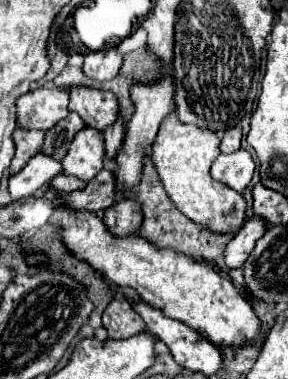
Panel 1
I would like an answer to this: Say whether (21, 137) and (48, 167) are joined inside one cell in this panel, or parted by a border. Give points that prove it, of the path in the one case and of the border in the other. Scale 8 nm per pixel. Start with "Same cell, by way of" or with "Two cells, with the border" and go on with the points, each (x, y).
Two cells, with the border (9, 175), (17, 174), (28, 163), (28, 160), (30, 160), (30, 158), (34, 156), (34, 154), (36, 154), (36, 152), (39, 149), (41, 149)

